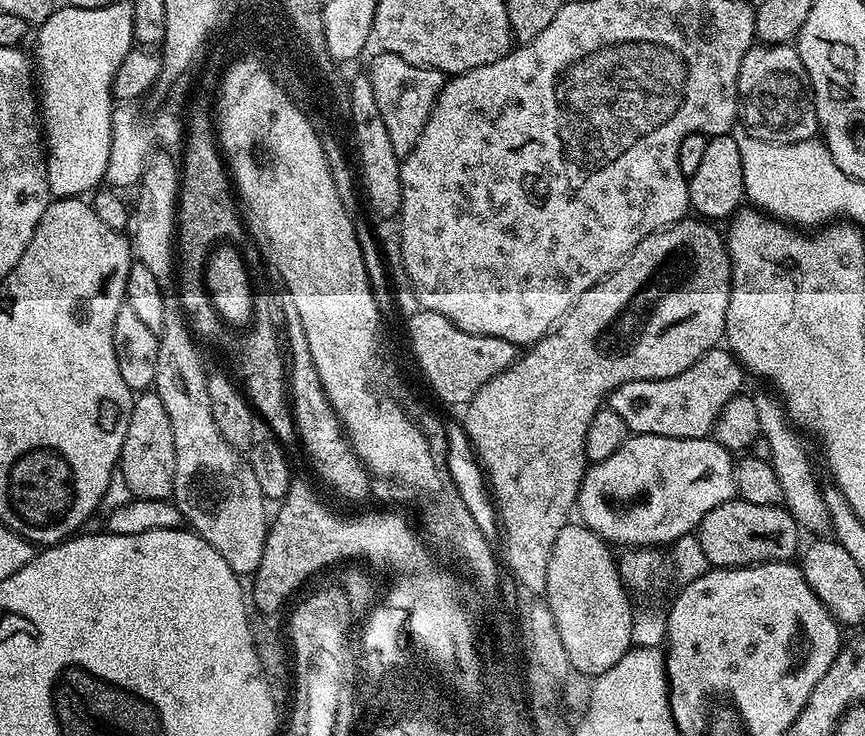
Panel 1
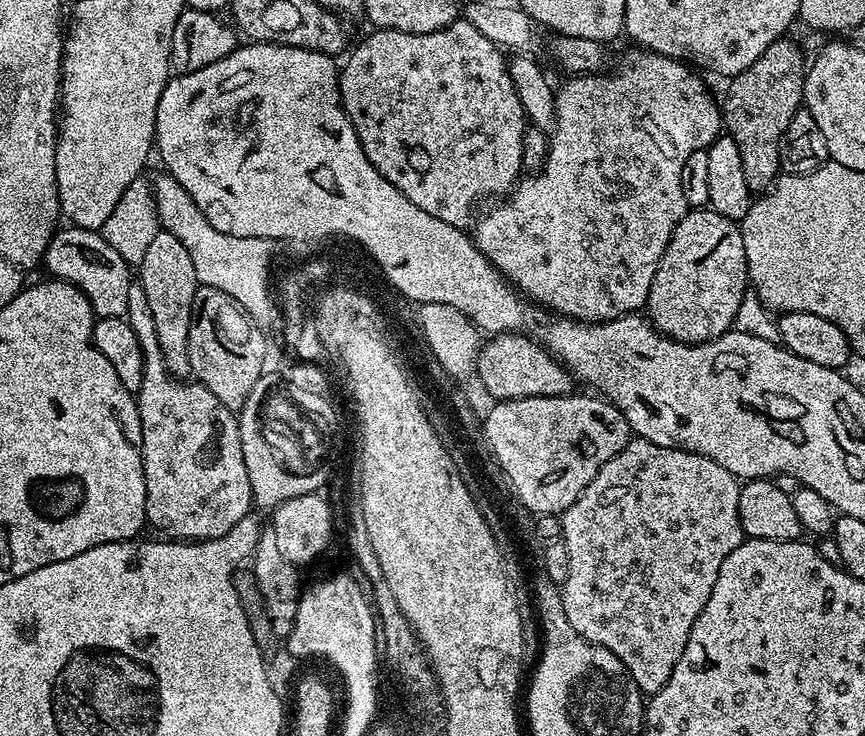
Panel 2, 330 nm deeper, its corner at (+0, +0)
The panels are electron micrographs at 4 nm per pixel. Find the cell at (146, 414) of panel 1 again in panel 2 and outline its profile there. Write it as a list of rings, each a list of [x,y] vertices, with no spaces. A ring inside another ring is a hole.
[[[163,230],[158,232],[138,265],[138,283],[142,286],[142,290],[146,290],[146,302],[150,306],[150,318],[154,318],[154,334],[158,336],[158,346],[162,350],[162,358],[166,362],[166,370],[173,378],[191,377],[192,367],[190,366],[188,343],[190,342],[194,294],[198,285],[194,274],[194,262],[190,262],[190,253],[186,251],[186,246],[182,246],[182,242],[178,242],[178,238],[174,238],[174,234]]]

